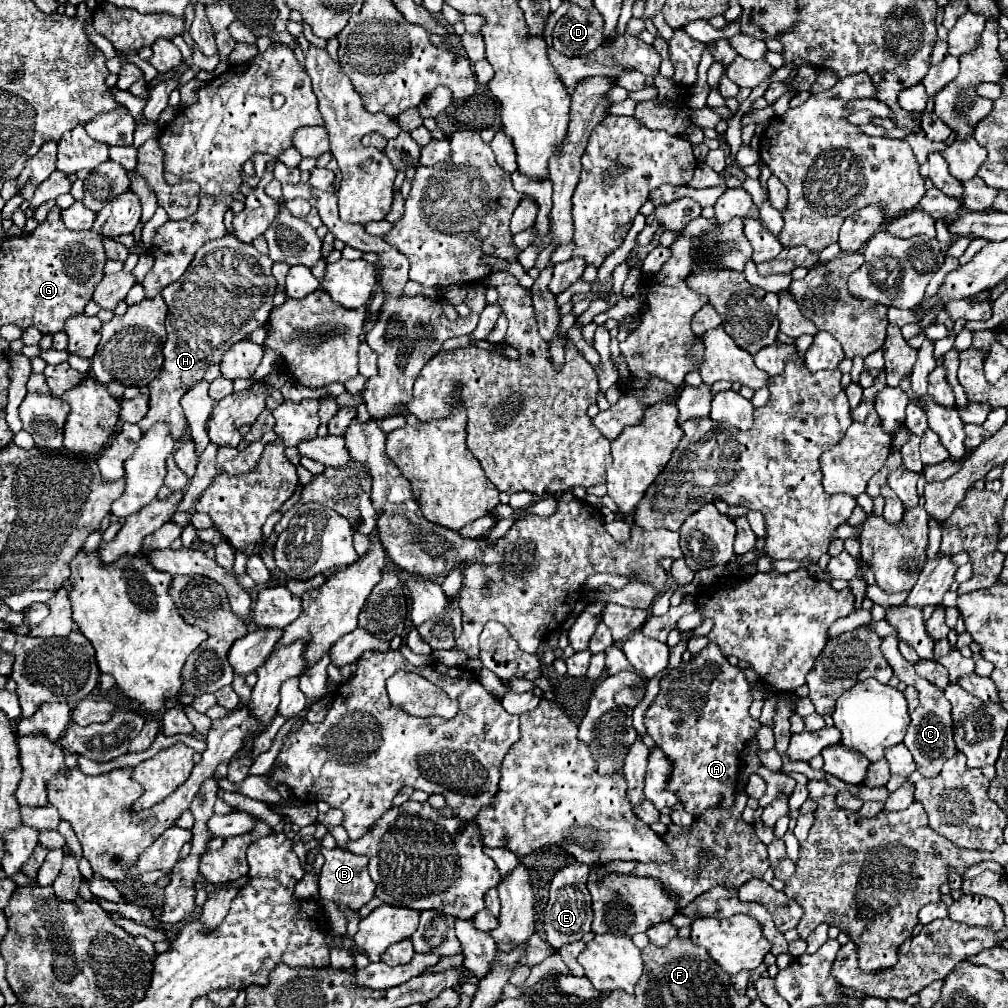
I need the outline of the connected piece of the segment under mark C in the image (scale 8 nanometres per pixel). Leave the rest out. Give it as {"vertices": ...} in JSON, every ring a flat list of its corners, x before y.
{"vertices":[[887,636,883,638,883,644,881,644,881,652,883,656,887,658,889,666,893,668,895,676,899,676,899,680,903,680,905,684,911,684,915,686,915,690,919,692,919,706,911,712,911,724,907,728,907,734,905,734,905,740,903,744,909,748,909,752,913,754,915,758,915,764,917,764,917,770,925,776,925,778,933,778,941,772,943,764,953,758,957,754,957,746,955,746,955,740,953,740,953,716,949,712,949,702,945,700,943,696,943,690,937,688,935,684,929,684,925,678,917,676,915,668,911,662,907,662,899,650,897,650,897,642,899,638,895,636]]}

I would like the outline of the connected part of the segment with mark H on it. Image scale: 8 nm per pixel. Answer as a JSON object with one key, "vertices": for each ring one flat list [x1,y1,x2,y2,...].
{"vertices":[[223,236,219,240,211,240,205,244,193,258,193,264,185,270,181,280,175,284,169,284,161,296,165,298,169,312,167,312,167,342,163,346,163,356,165,356,165,372,155,378,149,384,149,412,147,416,139,422,141,430,147,432,153,424,167,424,171,430,171,436,175,442,181,442,185,432,187,432,187,420,181,408,181,398,185,392,197,384,197,380,203,380,207,368,211,364,219,364,223,352,227,352,235,342,245,340,251,336,253,330,261,328,273,310,273,296,277,282,271,274,273,260,265,254,259,254,253,244,245,244,237,240,235,236]]}

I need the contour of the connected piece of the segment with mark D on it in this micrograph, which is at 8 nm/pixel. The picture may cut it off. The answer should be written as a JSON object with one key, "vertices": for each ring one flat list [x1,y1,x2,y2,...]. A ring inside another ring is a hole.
{"vertices":[[573,4,553,28,553,48,563,56,585,56,597,50,601,44,603,22,595,6,585,12,585,8,577,8]]}

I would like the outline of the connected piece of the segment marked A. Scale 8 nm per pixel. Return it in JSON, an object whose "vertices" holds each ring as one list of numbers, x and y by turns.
{"vertices":[[709,644,689,664,667,670,659,686,657,698,645,712,645,726,671,762,667,788,693,816,709,808,733,808,741,752,761,728,761,722,749,716,753,696,743,670,731,666,717,644]]}

